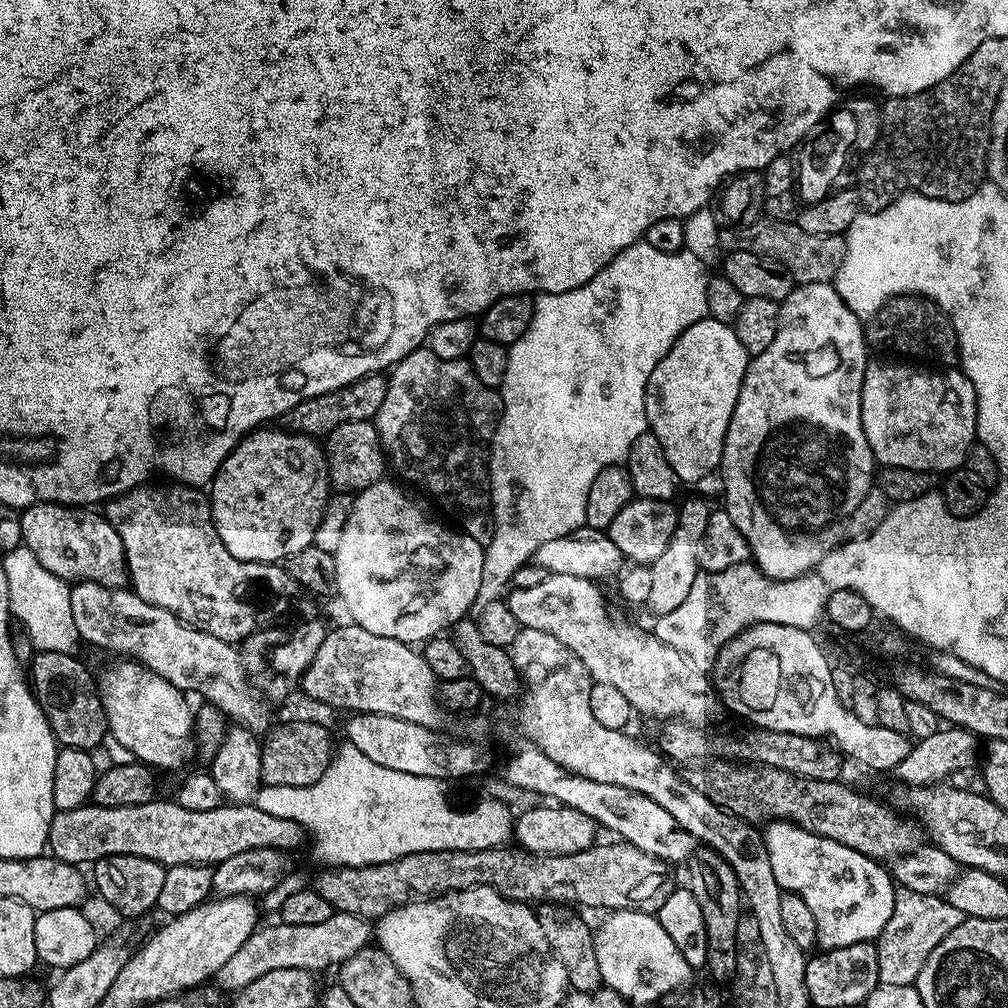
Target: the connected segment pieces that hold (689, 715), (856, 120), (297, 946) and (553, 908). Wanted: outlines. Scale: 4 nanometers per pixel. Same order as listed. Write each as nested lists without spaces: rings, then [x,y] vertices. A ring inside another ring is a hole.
[[[548,576],[541,584],[528,588],[520,597],[514,600],[514,609],[517,621],[523,627],[542,630],[542,634],[550,634],[570,658],[582,662],[586,670],[591,674],[593,681],[598,684],[614,686],[630,702],[633,713],[644,716],[661,716],[661,721],[685,720],[688,724],[707,725],[708,719],[718,708],[718,697],[705,675],[696,665],[689,660],[674,646],[666,646],[656,637],[655,631],[639,628],[636,624],[627,624],[619,620],[608,609],[608,604],[600,594],[600,586],[586,578],[574,578],[573,576]]]
[[[848,98],[843,101],[835,110],[828,113],[827,117],[820,121],[798,145],[798,151],[795,153],[794,159],[796,162],[796,187],[800,194],[801,201],[811,202],[814,200],[821,200],[826,198],[837,188],[845,187],[853,179],[854,173],[859,169],[861,160],[871,152],[872,147],[876,145],[876,139],[880,137],[880,108],[872,100],[852,100],[856,98]]]
[[[343,910],[333,911],[330,918],[326,918],[326,922],[317,925],[290,926],[279,922],[273,924],[263,925],[216,969],[214,979],[218,987],[226,992],[233,992],[268,973],[331,969],[372,940],[368,920],[357,913]]]
[[[558,892],[536,894],[527,901],[530,914],[534,914],[534,922],[538,922],[538,930],[542,930],[542,938],[550,942],[554,954],[560,960],[567,979],[572,980],[571,987],[578,992],[595,992],[604,983],[602,970],[598,970],[598,954],[596,953],[596,937],[593,929],[583,920],[582,909],[569,896],[561,896]]]

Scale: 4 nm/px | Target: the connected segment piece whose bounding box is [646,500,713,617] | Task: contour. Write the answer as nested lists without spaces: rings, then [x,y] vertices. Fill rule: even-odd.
[[[688,500],[678,508],[678,522],[670,542],[666,542],[666,550],[658,554],[652,565],[650,574],[650,596],[646,605],[653,617],[670,614],[679,606],[686,594],[690,594],[690,586],[694,586],[694,578],[701,573],[698,566],[698,545],[702,542],[702,533],[706,531],[706,522],[710,522],[713,509],[704,500]]]

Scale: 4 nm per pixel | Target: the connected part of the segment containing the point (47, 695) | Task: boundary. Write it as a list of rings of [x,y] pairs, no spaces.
[[[67,652],[43,653],[39,657],[40,665],[36,668],[34,692],[38,697],[44,729],[56,744],[92,746],[96,739],[101,739],[104,730],[102,714],[98,714],[98,702],[94,702],[94,690],[88,681],[85,665],[80,665],[76,658]]]

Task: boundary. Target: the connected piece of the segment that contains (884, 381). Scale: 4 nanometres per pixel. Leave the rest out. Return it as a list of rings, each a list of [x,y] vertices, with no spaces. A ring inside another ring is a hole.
[[[896,358],[880,359],[884,360],[869,359],[860,391],[862,426],[873,457],[889,468],[902,466],[906,470],[933,474],[959,469],[976,440],[976,391],[970,378],[952,366],[933,370],[928,366],[915,368],[912,364],[899,364]]]

